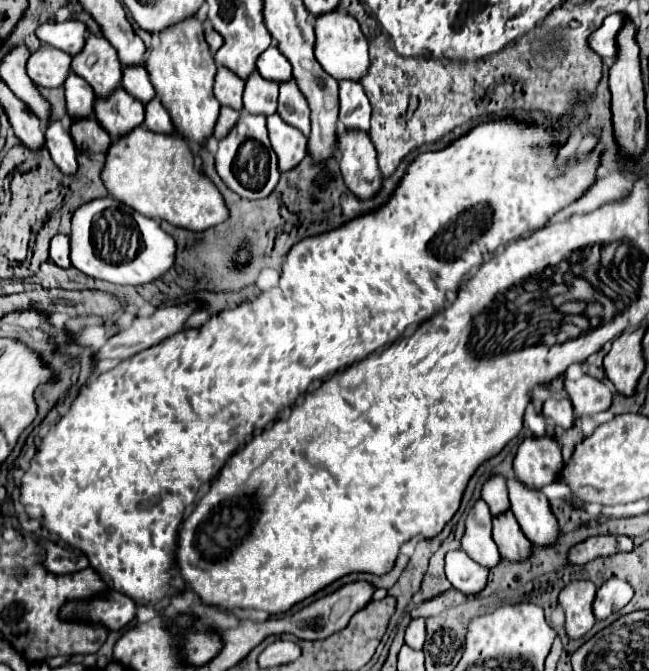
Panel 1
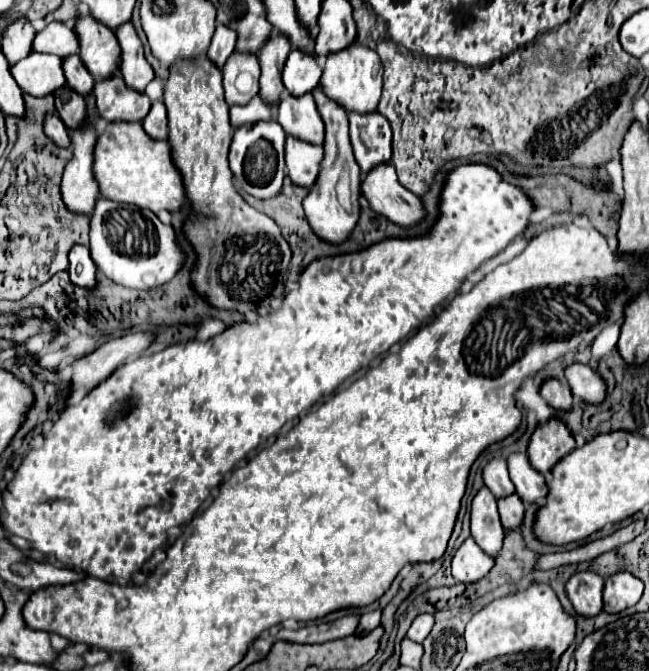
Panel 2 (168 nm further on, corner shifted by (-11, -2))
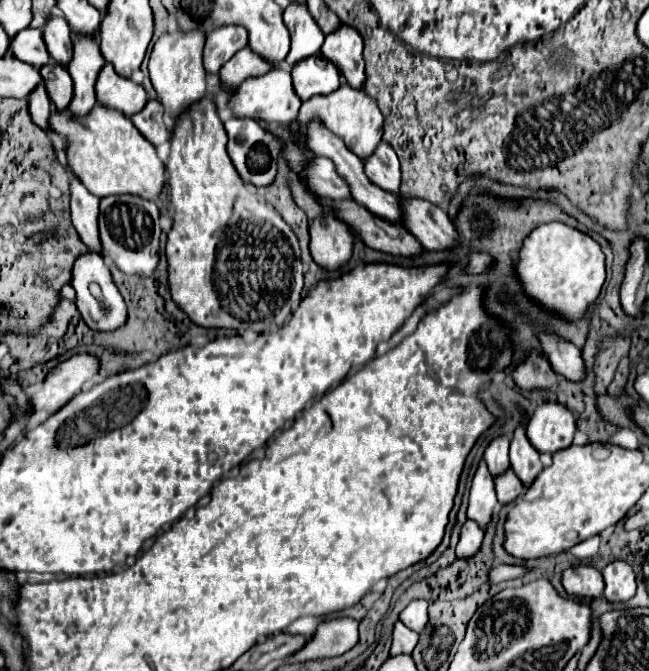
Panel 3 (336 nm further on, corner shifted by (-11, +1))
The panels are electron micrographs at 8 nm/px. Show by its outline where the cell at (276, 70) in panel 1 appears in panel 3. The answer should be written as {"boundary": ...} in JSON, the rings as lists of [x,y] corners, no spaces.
{"boundary":[[[321,54],[299,60],[293,66],[293,88],[301,100],[309,100],[313,94],[327,94],[339,88],[339,70],[327,62]]]}

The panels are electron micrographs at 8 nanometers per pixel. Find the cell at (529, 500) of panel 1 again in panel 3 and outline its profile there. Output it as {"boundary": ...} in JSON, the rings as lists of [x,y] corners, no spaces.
{"boundary":[[[519,426],[511,438],[509,460],[511,460],[511,470],[517,474],[517,478],[523,482],[525,488],[529,488],[531,482],[537,478],[537,474],[543,470],[539,462],[539,452],[527,440],[523,426]]]}

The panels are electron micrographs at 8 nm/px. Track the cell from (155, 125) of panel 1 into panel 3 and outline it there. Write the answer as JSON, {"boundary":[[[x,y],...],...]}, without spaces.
{"boundary":[[[149,100],[141,112],[131,116],[131,122],[155,146],[159,146],[171,138],[169,128],[163,120],[163,106],[159,100]]]}

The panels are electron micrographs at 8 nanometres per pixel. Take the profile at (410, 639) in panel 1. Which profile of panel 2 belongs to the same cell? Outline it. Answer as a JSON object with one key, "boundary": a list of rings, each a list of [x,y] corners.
{"boundary":[[[417,615],[407,631],[407,637],[415,643],[423,643],[425,637],[431,633],[431,629],[433,629],[433,615]]]}

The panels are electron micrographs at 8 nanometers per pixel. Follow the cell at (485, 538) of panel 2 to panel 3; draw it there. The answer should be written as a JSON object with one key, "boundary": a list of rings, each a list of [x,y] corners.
{"boundary":[[[481,460],[481,464],[479,464],[475,476],[473,476],[473,484],[471,484],[471,492],[469,492],[467,518],[475,520],[479,524],[479,528],[485,530],[491,522],[495,504],[497,504],[495,484],[493,484],[491,474],[487,472],[487,466]]]}

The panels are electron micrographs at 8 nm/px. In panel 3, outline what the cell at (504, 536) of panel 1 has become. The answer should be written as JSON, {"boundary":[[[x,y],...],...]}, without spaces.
{"boundary":[[[507,470],[503,476],[495,478],[495,490],[497,490],[499,504],[509,504],[521,494],[523,484],[511,470]]]}

